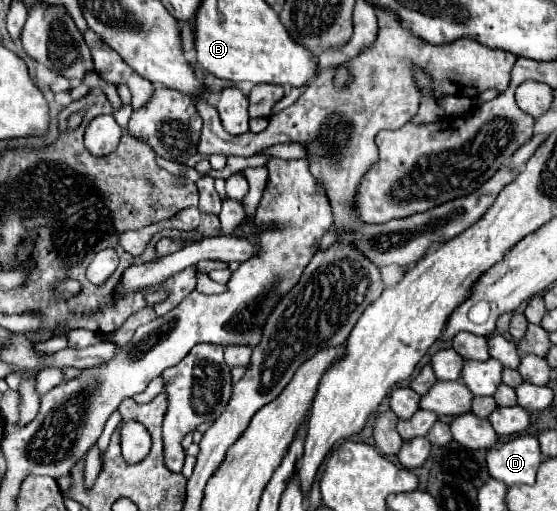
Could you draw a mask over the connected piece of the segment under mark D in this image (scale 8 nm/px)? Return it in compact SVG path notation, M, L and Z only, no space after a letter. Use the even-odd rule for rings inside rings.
M532 434L516 436L486 452L486 466L490 476L498 478L506 486L532 484L540 462L540 446Z

